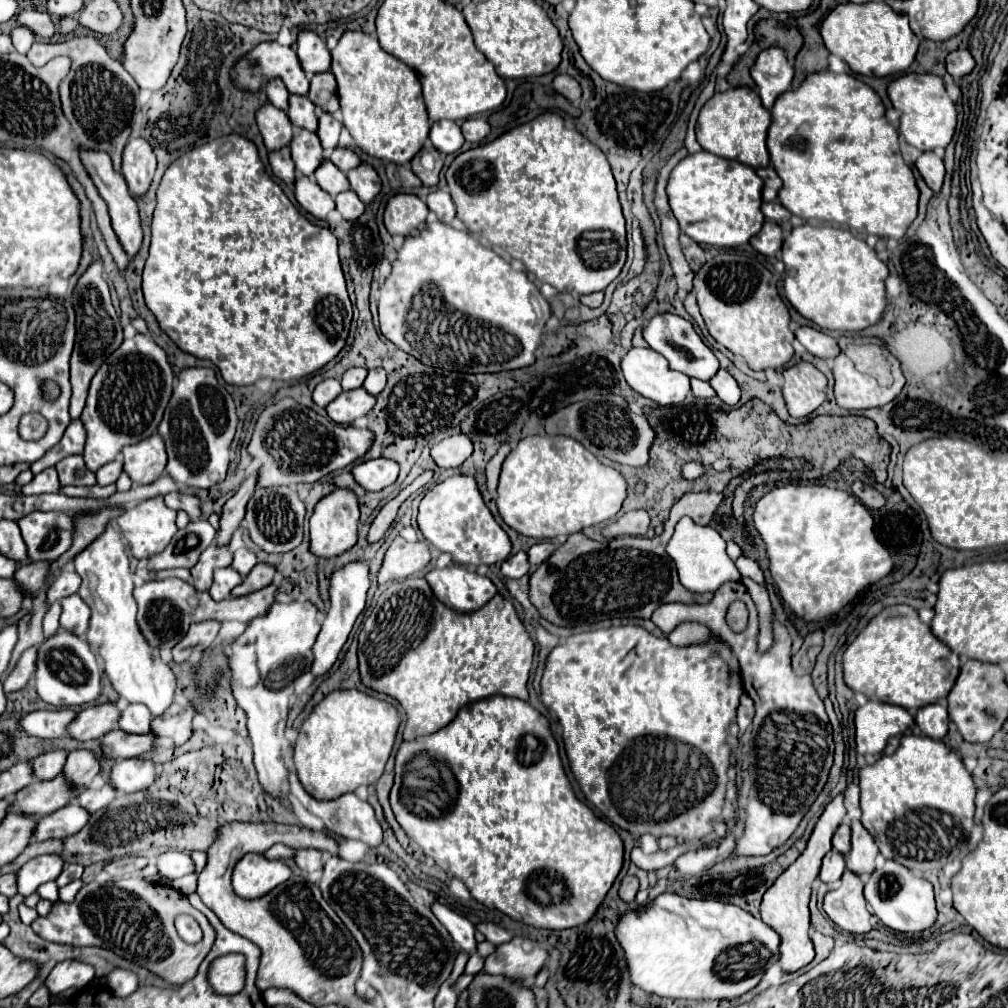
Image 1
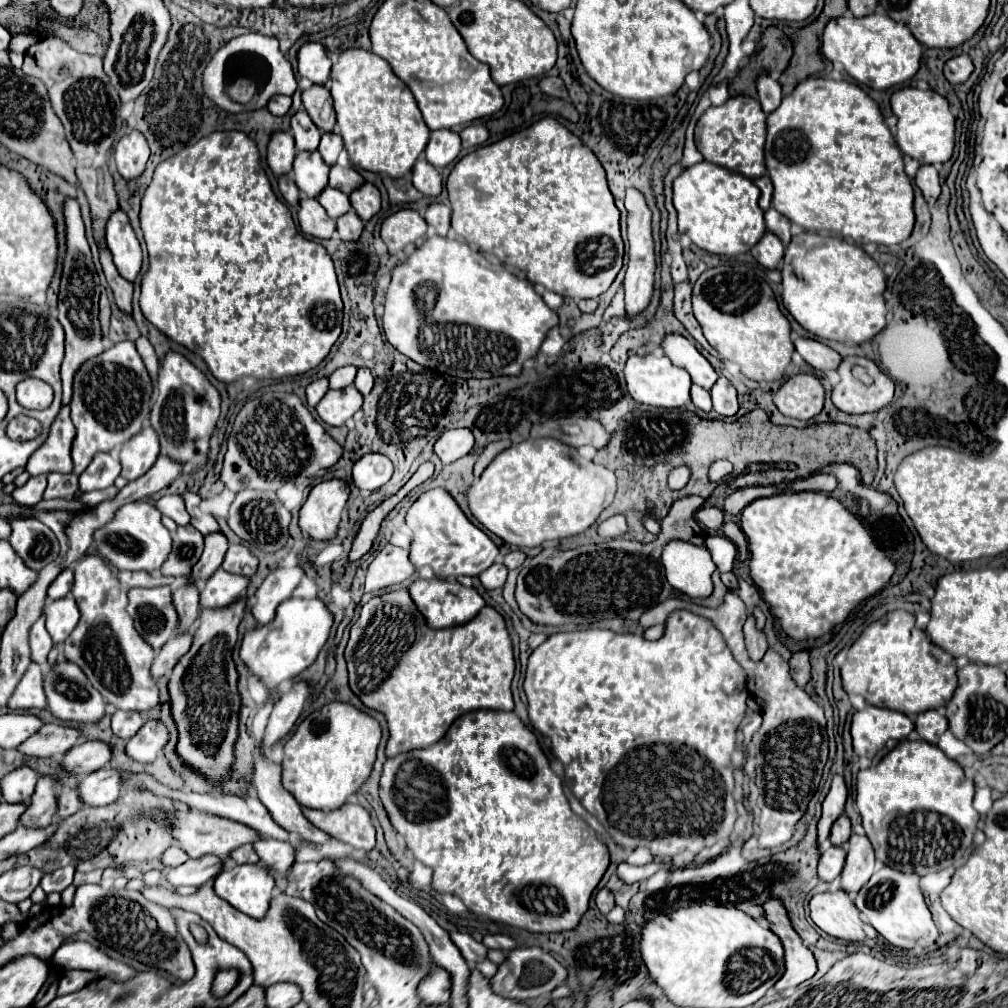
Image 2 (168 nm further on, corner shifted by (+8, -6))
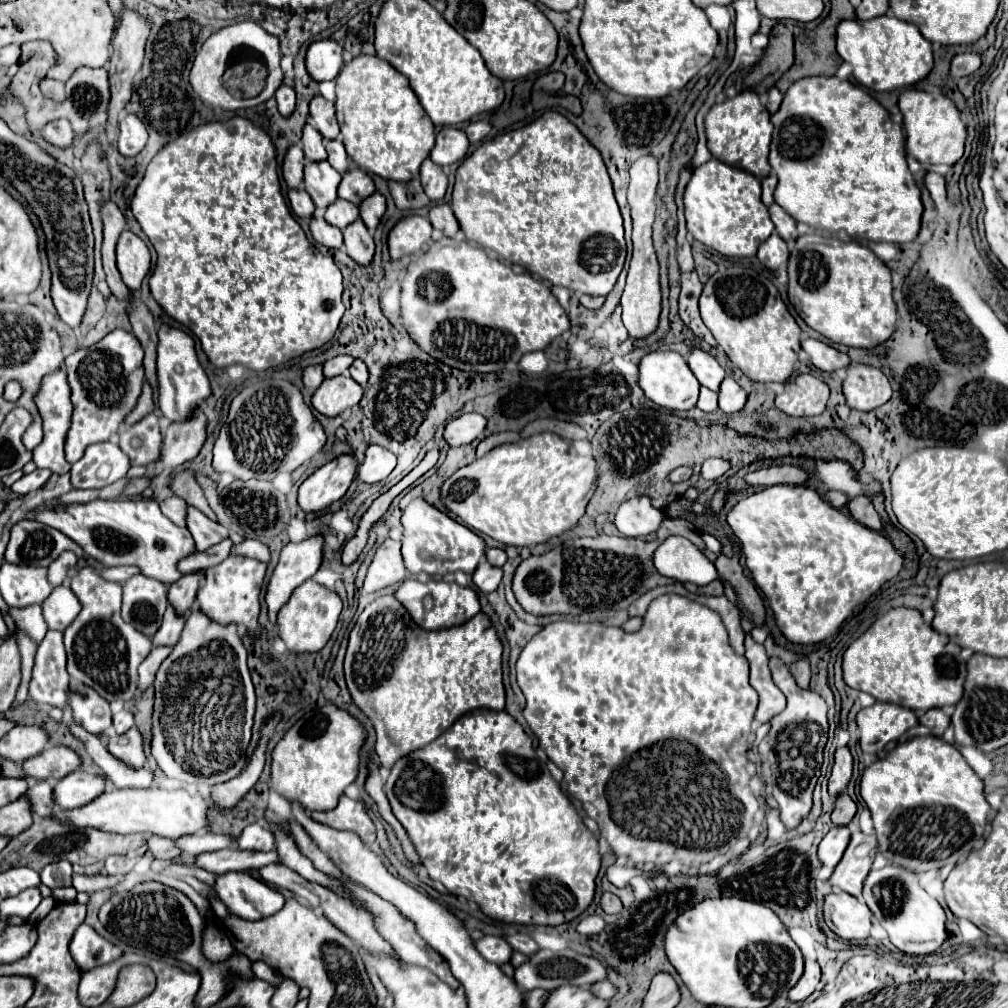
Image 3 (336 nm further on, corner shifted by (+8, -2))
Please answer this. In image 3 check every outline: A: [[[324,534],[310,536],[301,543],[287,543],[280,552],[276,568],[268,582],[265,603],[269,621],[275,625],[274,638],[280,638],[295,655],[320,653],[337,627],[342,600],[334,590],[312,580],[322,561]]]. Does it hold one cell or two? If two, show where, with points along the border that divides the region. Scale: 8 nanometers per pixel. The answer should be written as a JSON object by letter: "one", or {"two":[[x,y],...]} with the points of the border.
{"A":{"two":[[311,579],[308,578],[291,594],[277,612],[275,624]]}}

